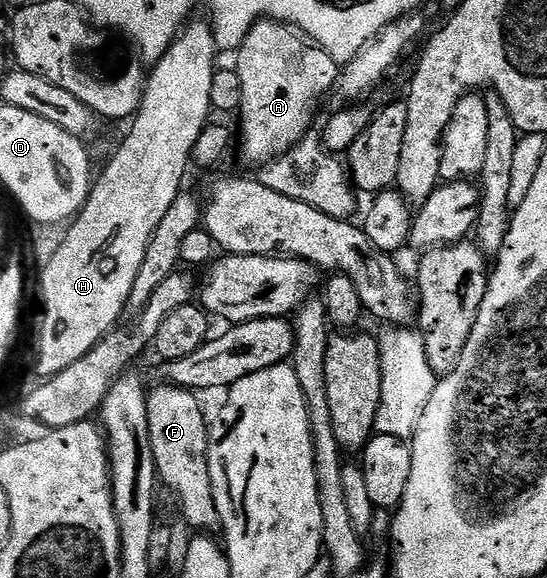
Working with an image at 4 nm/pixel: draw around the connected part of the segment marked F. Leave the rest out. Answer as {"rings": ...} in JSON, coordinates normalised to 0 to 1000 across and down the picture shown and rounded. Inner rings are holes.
{"rings":[[[291,663],[289,671],[276,670],[267,687],[271,702],[271,751],[282,787],[285,824],[318,849],[325,863],[325,879],[333,893],[362,913],[364,922],[391,924],[400,919],[399,884],[388,862],[388,841],[380,820],[380,779],[384,749],[380,720],[369,715],[353,676],[324,671],[318,664]]]}

